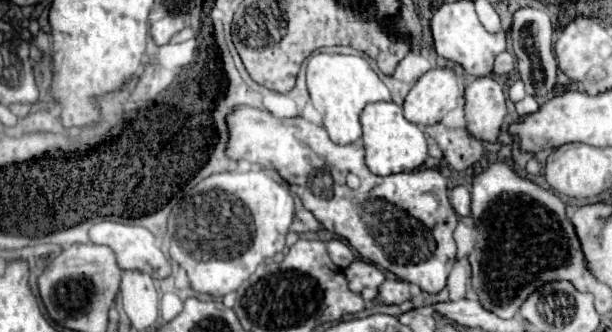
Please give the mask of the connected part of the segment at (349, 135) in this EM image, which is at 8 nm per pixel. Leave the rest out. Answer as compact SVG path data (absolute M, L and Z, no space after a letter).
M314 53L306 65L306 83L312 105L322 115L322 125L328 131L330 139L338 145L356 143L362 137L358 123L360 111L374 101L390 101L388 87L378 79L370 69L368 61L360 55L332 55L332 53Z

